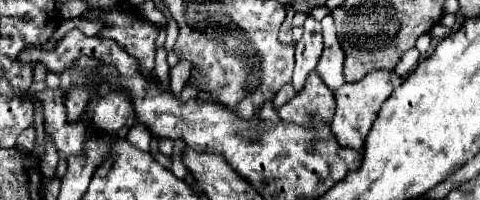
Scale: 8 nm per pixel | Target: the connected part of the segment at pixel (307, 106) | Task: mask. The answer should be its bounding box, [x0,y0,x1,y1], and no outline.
[279,72,335,128]

